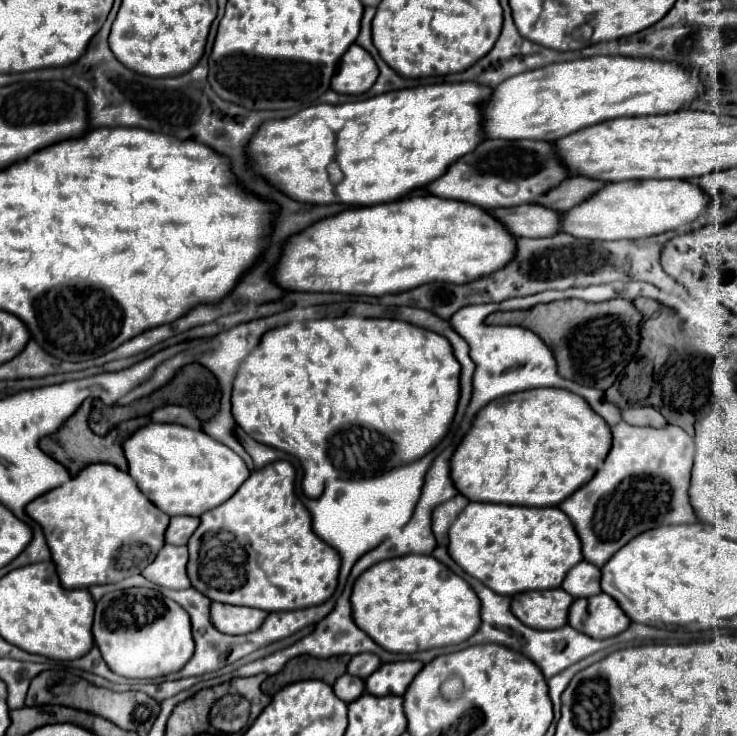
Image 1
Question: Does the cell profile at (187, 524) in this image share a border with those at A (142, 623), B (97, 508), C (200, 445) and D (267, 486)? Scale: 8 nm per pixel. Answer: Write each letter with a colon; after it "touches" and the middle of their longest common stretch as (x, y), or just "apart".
A: apart
B: touches (166, 529)
C: touches (185, 515)
D: touches (195, 530)

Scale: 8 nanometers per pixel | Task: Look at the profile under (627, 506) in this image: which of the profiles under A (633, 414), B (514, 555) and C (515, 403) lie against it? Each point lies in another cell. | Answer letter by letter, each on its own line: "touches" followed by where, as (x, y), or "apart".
A: touches (645, 426)
B: touches (574, 530)
C: touches (596, 471)

